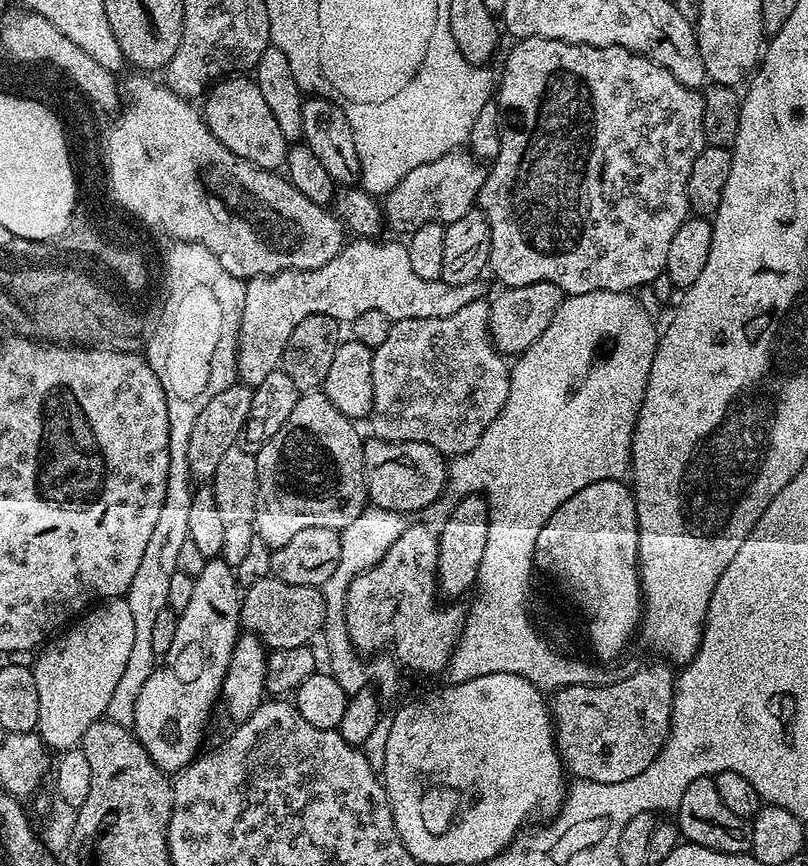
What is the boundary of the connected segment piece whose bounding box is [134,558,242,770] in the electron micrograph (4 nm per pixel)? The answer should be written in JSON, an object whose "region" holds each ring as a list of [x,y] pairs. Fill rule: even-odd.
{"region":[[[219,558],[209,559],[208,568],[202,570],[202,574],[196,577],[194,582],[194,598],[178,619],[176,641],[170,645],[164,662],[168,664],[161,663],[153,668],[150,678],[146,678],[142,694],[138,694],[134,731],[145,750],[152,753],[152,760],[159,768],[165,770],[186,768],[192,763],[194,754],[201,751],[200,728],[208,724],[208,704],[214,703],[215,700],[217,703],[218,690],[224,687],[224,670],[232,657],[233,643],[240,637],[242,631],[241,603],[242,588],[234,582],[233,569],[227,567]]]}

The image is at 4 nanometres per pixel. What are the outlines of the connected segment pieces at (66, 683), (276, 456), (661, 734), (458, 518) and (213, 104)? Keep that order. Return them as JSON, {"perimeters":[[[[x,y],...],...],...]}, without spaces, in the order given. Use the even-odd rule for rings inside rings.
{"perimeters":[[[[117,598],[97,603],[91,610],[83,613],[71,627],[49,639],[39,649],[31,670],[34,683],[38,685],[38,735],[49,749],[61,753],[77,747],[92,723],[107,713],[110,698],[114,698],[114,690],[118,690],[118,678],[122,678],[122,670],[126,670],[126,662],[133,646],[134,617],[130,615],[127,599]]],[[[323,390],[305,392],[294,406],[290,418],[286,418],[282,430],[274,434],[255,453],[258,470],[258,490],[256,491],[255,535],[275,550],[286,546],[294,534],[306,530],[310,526],[326,526],[341,529],[350,526],[362,510],[369,507],[368,487],[366,486],[366,466],[364,465],[365,437],[360,436],[357,425],[330,398],[326,398]]],[[[667,663],[648,664],[625,680],[560,688],[550,700],[560,761],[576,780],[626,782],[638,778],[664,748],[672,730],[676,676]]],[[[464,496],[451,505],[452,513],[438,528],[438,570],[436,579],[438,588],[445,597],[460,598],[477,587],[482,566],[482,553],[486,550],[488,534],[488,502],[483,496]]],[[[237,74],[217,80],[203,97],[202,115],[208,123],[210,134],[214,134],[214,138],[218,138],[218,142],[222,142],[226,150],[238,154],[238,158],[246,158],[246,162],[256,168],[284,168],[290,142],[282,134],[282,130],[278,130],[274,113],[270,111],[270,106],[266,106],[266,98],[262,98],[262,90],[258,90],[255,79]]]]}

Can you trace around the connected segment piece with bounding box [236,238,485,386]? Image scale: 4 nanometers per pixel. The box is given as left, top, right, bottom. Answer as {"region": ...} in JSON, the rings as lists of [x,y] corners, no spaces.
{"region":[[[356,238],[345,243],[344,249],[334,258],[330,258],[330,262],[314,270],[279,272],[273,276],[256,276],[247,281],[244,286],[246,302],[242,310],[236,358],[239,379],[249,386],[255,386],[266,379],[266,374],[277,371],[281,367],[280,359],[286,350],[286,342],[290,342],[290,334],[294,334],[294,326],[298,326],[298,322],[302,322],[302,318],[310,314],[326,314],[337,322],[351,322],[366,310],[382,310],[382,314],[386,314],[394,322],[433,320],[458,314],[462,306],[470,306],[472,300],[481,299],[485,295],[479,279],[470,281],[468,285],[448,285],[441,279],[418,278],[418,274],[414,274],[414,269],[410,267],[407,243],[383,244],[382,241],[380,238]]]}

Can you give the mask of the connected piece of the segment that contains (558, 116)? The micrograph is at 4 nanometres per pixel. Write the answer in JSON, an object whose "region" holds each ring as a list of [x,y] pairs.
{"region":[[[526,38],[525,40],[516,40],[513,43],[512,53],[504,60],[504,73],[498,76],[498,91],[495,93],[494,102],[498,106],[498,114],[500,115],[500,145],[498,146],[498,154],[496,159],[491,161],[490,167],[487,169],[484,185],[480,191],[478,207],[484,212],[486,222],[490,226],[490,246],[489,260],[487,267],[493,272],[504,288],[517,288],[518,286],[530,286],[534,282],[550,282],[554,286],[558,286],[561,293],[569,296],[577,296],[578,294],[590,294],[591,292],[627,292],[631,293],[632,288],[640,288],[643,286],[651,286],[654,278],[665,273],[666,253],[670,250],[670,238],[674,238],[674,234],[678,234],[678,226],[682,226],[682,222],[689,219],[690,209],[688,206],[688,179],[690,178],[690,170],[694,167],[694,158],[698,158],[698,154],[702,154],[702,150],[706,146],[704,139],[704,127],[702,126],[702,110],[704,109],[704,97],[699,91],[682,86],[682,82],[678,82],[678,78],[674,78],[674,74],[670,74],[670,70],[666,70],[660,64],[647,60],[645,56],[641,56],[638,52],[631,52],[629,48],[619,48],[618,46],[606,46],[599,48],[598,46],[590,46],[589,44],[567,44],[561,40],[551,40],[550,38]]]}

